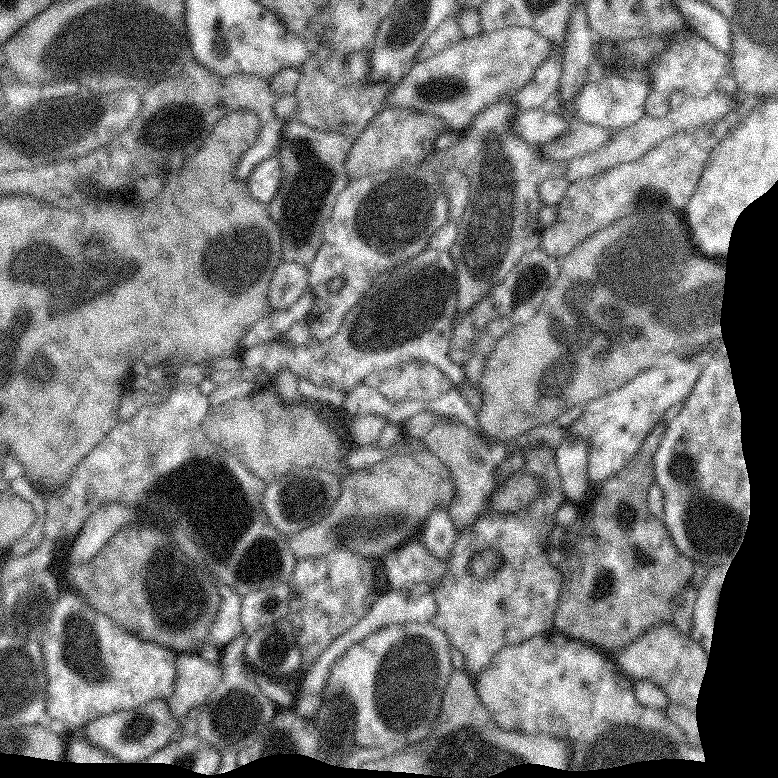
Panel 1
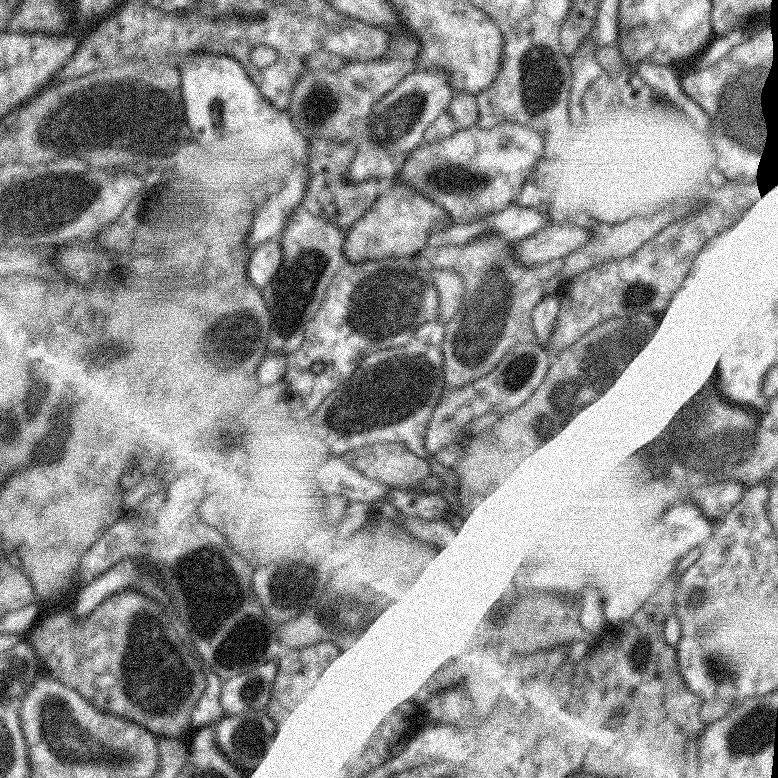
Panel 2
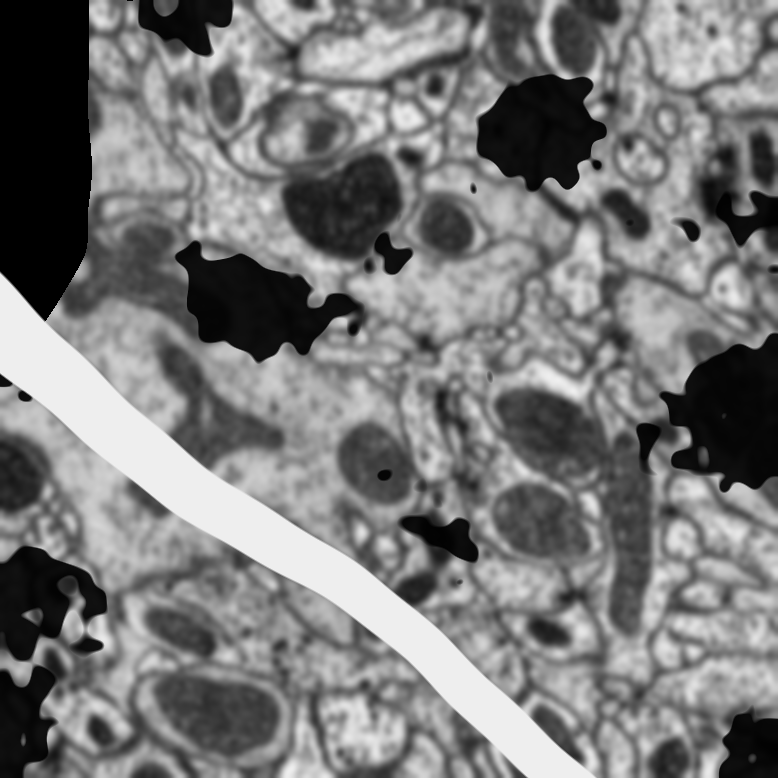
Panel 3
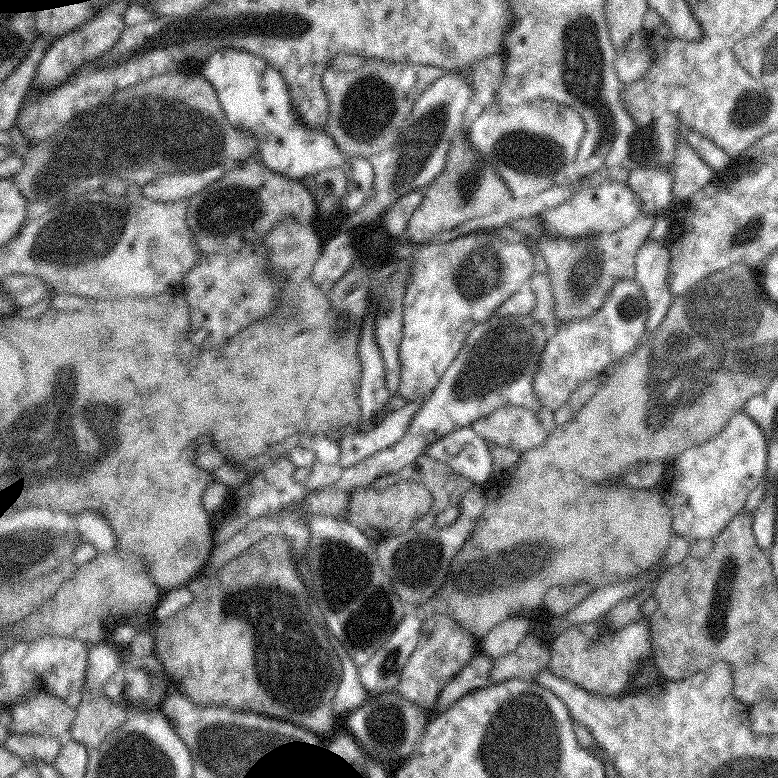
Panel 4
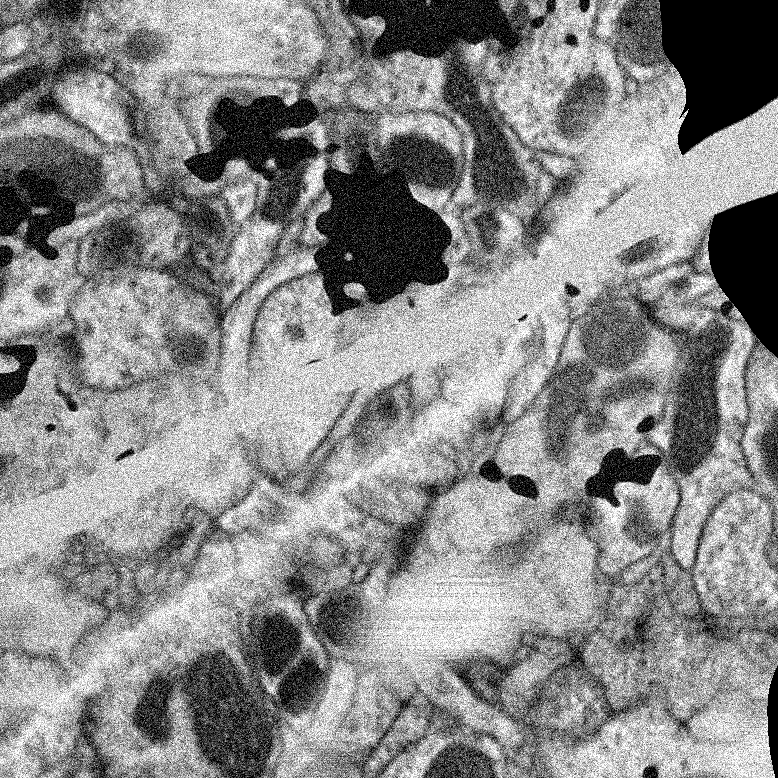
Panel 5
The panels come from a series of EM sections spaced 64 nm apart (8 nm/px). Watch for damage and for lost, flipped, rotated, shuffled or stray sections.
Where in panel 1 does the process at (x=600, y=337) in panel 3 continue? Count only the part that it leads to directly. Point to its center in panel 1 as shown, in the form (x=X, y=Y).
(x=468, y=460)

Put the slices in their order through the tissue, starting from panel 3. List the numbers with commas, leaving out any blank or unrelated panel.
3, 1, 2, 4, 5

